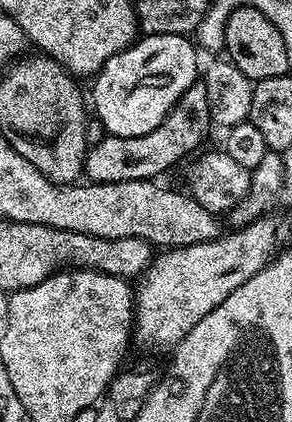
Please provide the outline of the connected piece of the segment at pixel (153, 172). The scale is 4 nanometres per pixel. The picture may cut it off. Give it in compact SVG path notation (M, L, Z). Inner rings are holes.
M191 97L179 99L174 110L168 112L164 121L140 137L116 137L103 134L98 144L91 146L84 160L84 175L91 183L157 180L165 171L170 171L185 155L200 146L206 131L196 124L204 119L204 107Z

